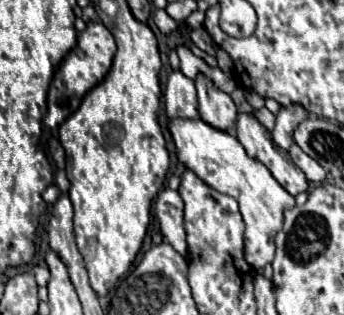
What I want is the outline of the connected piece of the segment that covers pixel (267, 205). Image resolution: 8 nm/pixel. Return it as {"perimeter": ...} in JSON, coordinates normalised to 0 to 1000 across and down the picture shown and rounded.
{"perimeter":[[[497,378],[491,416],[503,429],[520,511],[555,537],[578,568],[637,613],[695,632],[695,663],[712,702],[712,822],[741,854],[782,841],[799,816],[799,746],[823,721],[823,670],[858,651],[858,625],[840,619],[782,549],[782,537],[730,505],[677,422],[631,416],[596,384]]]}

